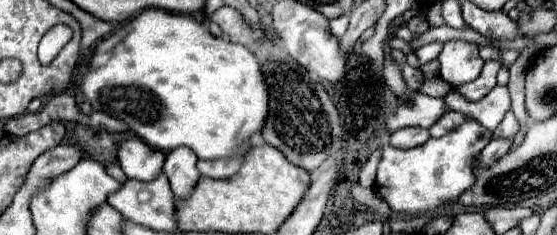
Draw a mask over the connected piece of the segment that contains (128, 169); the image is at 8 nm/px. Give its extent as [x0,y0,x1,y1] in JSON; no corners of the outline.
[117,136,165,180]

